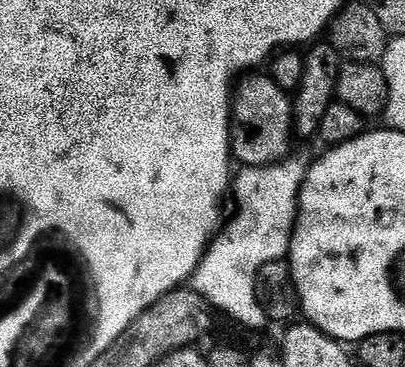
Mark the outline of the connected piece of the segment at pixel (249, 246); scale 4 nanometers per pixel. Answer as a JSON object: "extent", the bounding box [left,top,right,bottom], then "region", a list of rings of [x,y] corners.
{"extent":[191,154,309,332],"region":[[[295,154],[270,166],[238,169],[231,186],[232,197],[237,197],[237,211],[210,242],[191,279],[191,289],[199,292],[210,308],[222,310],[231,321],[253,332],[266,329],[261,325],[263,308],[257,299],[259,268],[288,255],[308,166],[309,160]]]}

